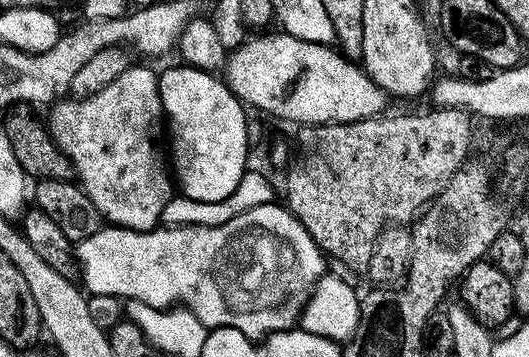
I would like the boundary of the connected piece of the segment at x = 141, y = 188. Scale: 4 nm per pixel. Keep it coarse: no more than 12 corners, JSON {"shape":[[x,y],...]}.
{"shape":[[156,69],[60,99],[51,136],[116,228],[173,198]]}

